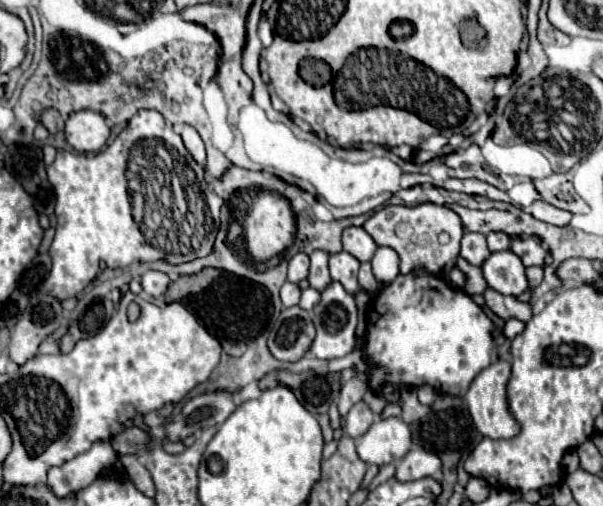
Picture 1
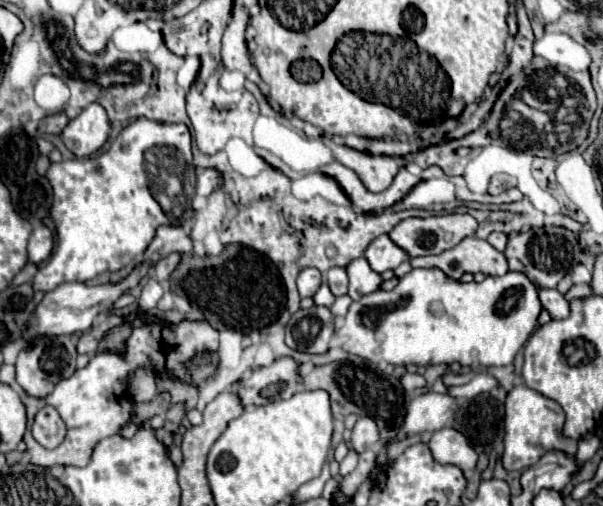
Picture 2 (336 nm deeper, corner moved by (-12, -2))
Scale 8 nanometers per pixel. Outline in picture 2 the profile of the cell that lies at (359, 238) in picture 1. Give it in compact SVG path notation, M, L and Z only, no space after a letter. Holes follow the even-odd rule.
M388 234L378 236L366 250L366 260L368 264L376 270L376 272L384 272L384 270L394 270L398 264L402 264L404 260L410 260L408 252L402 250L400 246L394 244L394 240Z

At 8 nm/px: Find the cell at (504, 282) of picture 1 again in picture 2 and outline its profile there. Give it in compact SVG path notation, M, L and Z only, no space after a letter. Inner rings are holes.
M540 290L540 302L552 312L552 318L566 318L570 314L570 304L558 290Z

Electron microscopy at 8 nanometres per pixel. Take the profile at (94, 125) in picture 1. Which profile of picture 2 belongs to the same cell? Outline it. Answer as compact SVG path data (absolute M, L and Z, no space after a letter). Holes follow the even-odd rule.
M100 104L86 106L68 126L62 130L64 146L78 158L96 152L110 134L110 122L106 110Z

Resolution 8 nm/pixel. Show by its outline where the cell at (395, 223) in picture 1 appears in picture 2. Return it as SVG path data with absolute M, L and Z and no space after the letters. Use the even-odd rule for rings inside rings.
M470 214L406 218L390 232L390 238L410 256L424 256L454 248L460 240L474 234L476 228L478 222Z

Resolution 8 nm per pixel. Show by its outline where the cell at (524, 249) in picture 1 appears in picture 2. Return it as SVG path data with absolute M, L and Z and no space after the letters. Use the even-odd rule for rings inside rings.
M546 226L542 234L536 234L534 230L516 232L508 236L508 246L504 250L504 256L508 260L510 270L526 274L538 288L556 288L558 282L576 266L580 264L580 242L578 236L566 228L558 226Z

